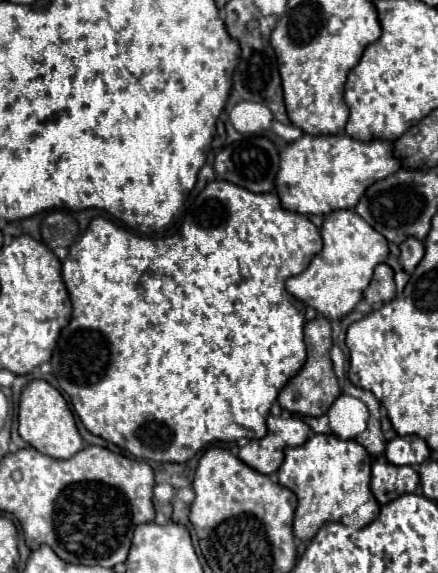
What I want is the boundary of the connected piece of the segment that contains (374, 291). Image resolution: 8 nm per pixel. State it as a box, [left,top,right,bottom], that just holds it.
[364,264,396,306]

